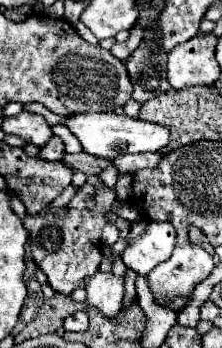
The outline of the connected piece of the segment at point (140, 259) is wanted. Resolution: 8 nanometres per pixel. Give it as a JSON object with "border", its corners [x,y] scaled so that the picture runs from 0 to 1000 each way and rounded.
{"border":[[[671,638],[662,661],[563,707],[545,747],[608,787],[662,793],[707,759],[770,736],[788,684],[797,678],[770,638]]]}

